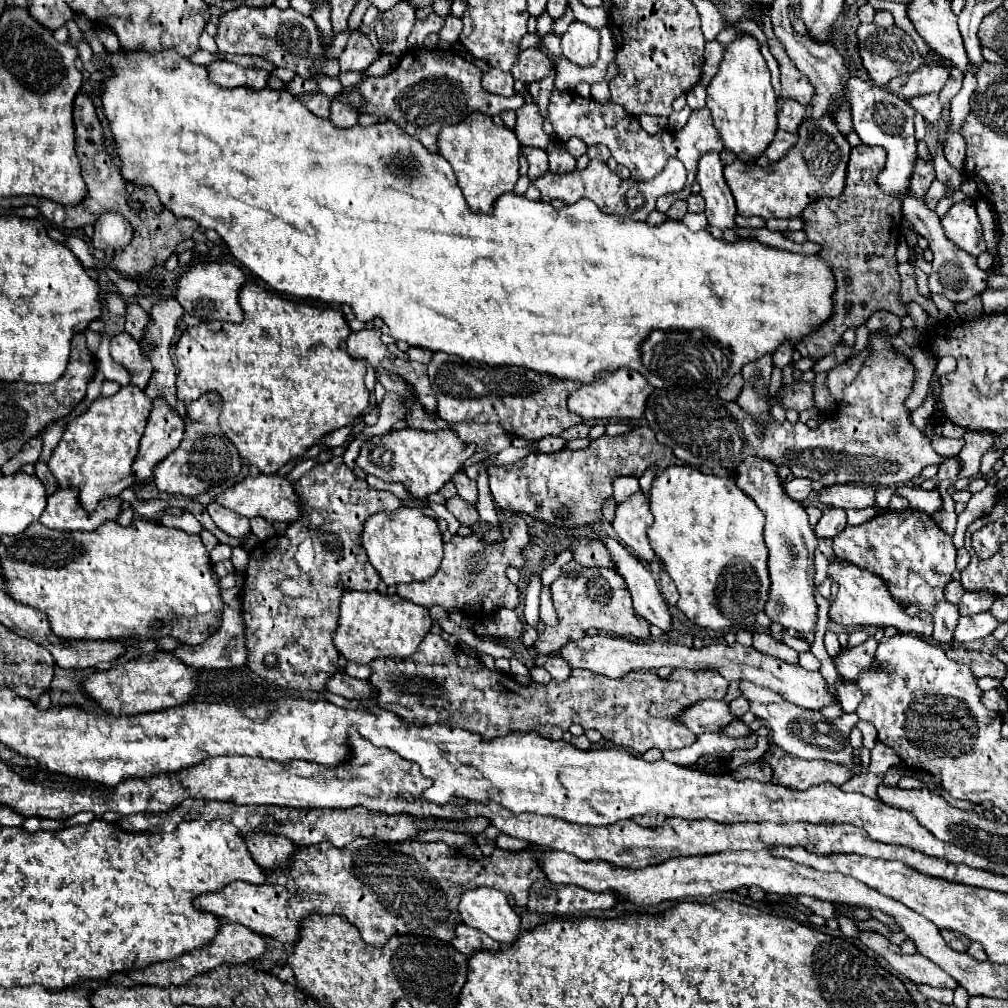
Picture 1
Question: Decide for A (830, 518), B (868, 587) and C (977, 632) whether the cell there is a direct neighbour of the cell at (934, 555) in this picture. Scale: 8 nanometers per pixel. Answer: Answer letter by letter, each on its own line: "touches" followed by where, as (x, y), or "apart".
A: touches (840, 531)
B: touches (883, 581)
C: touches (954, 628)

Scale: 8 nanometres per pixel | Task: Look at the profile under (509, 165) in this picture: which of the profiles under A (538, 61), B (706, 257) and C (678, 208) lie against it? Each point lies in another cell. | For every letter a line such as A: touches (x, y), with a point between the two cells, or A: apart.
A: apart
B: touches (461, 190)
C: apart

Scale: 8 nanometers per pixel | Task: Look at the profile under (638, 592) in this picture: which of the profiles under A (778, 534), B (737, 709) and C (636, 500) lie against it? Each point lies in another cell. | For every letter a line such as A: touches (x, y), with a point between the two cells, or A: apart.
A: apart
B: apart
C: touches (632, 552)

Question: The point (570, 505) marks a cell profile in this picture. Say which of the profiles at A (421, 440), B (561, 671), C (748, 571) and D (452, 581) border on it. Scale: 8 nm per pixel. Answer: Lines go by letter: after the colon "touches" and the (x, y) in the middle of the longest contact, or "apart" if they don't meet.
A: apart
B: apart
C: touches (667, 467)
D: touches (520, 513)

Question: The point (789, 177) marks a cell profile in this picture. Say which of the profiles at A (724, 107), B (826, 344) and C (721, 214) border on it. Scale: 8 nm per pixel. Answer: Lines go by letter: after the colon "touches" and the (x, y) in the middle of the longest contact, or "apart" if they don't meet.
A: touches (745, 161)
B: touches (839, 194)
C: touches (730, 190)

